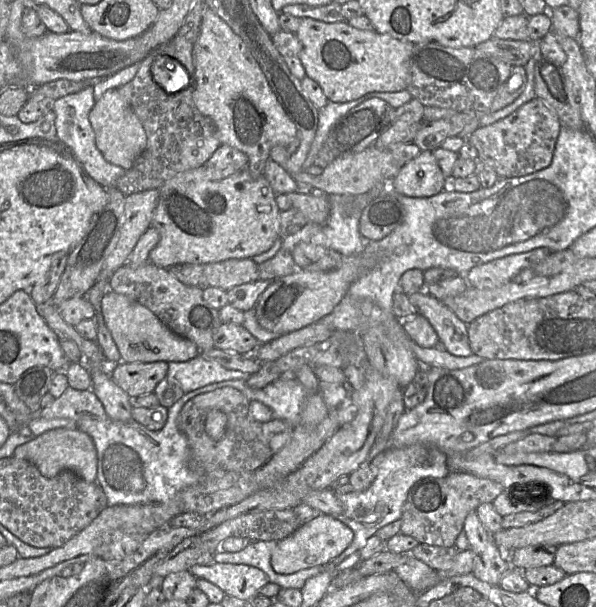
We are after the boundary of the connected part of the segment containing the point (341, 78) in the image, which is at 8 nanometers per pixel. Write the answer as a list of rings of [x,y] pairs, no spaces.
[[[301,18],[297,37],[300,59],[308,77],[316,81],[331,102],[344,103],[370,92],[399,92],[409,82],[414,43],[377,31],[359,30],[342,21],[326,23]]]

